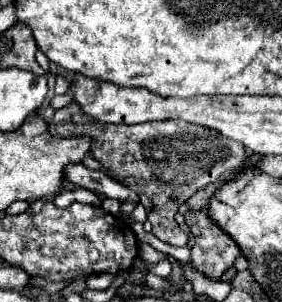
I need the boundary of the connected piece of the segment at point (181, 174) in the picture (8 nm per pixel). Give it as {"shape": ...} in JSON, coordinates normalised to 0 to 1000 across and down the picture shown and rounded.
{"shape":[[[266,334],[195,368],[174,421],[181,440],[209,454],[238,447],[323,454],[330,460],[323,513],[394,566],[387,573],[394,586],[465,619],[493,646],[507,685],[521,692],[521,719],[543,738],[543,778],[599,811],[663,811],[663,778],[613,725],[628,692],[713,619],[855,553],[876,520],[862,474],[791,460],[777,434],[755,434],[741,421],[649,407],[642,394],[493,407],[465,421],[401,407],[337,407],[316,394],[316,381],[301,381],[301,368],[280,361]]]}

